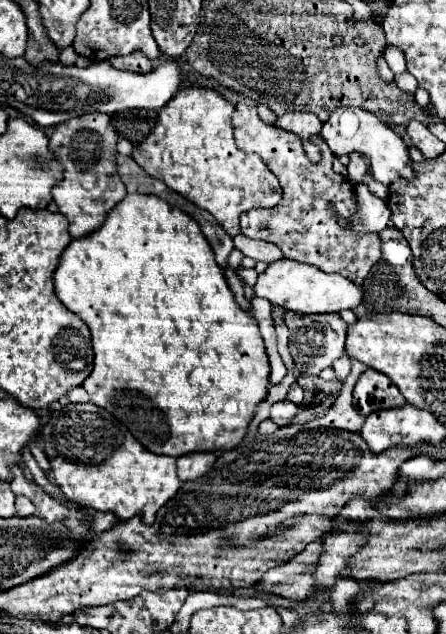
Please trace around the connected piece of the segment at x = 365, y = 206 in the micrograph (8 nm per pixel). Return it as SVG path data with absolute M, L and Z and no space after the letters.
M358 184L354 194L356 194L358 208L350 218L344 218L340 222L340 226L352 228L358 234L382 232L382 228L388 226L388 220L390 220L388 204L384 200L376 198L374 194L370 194L370 190L364 184Z

